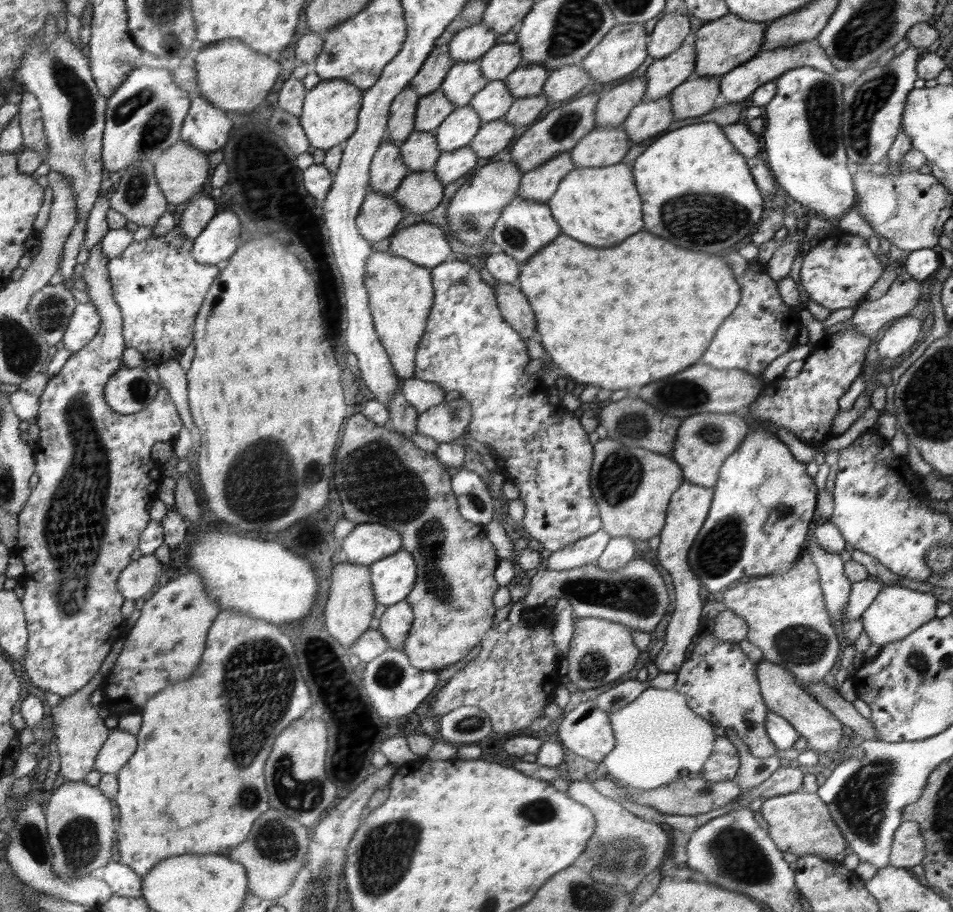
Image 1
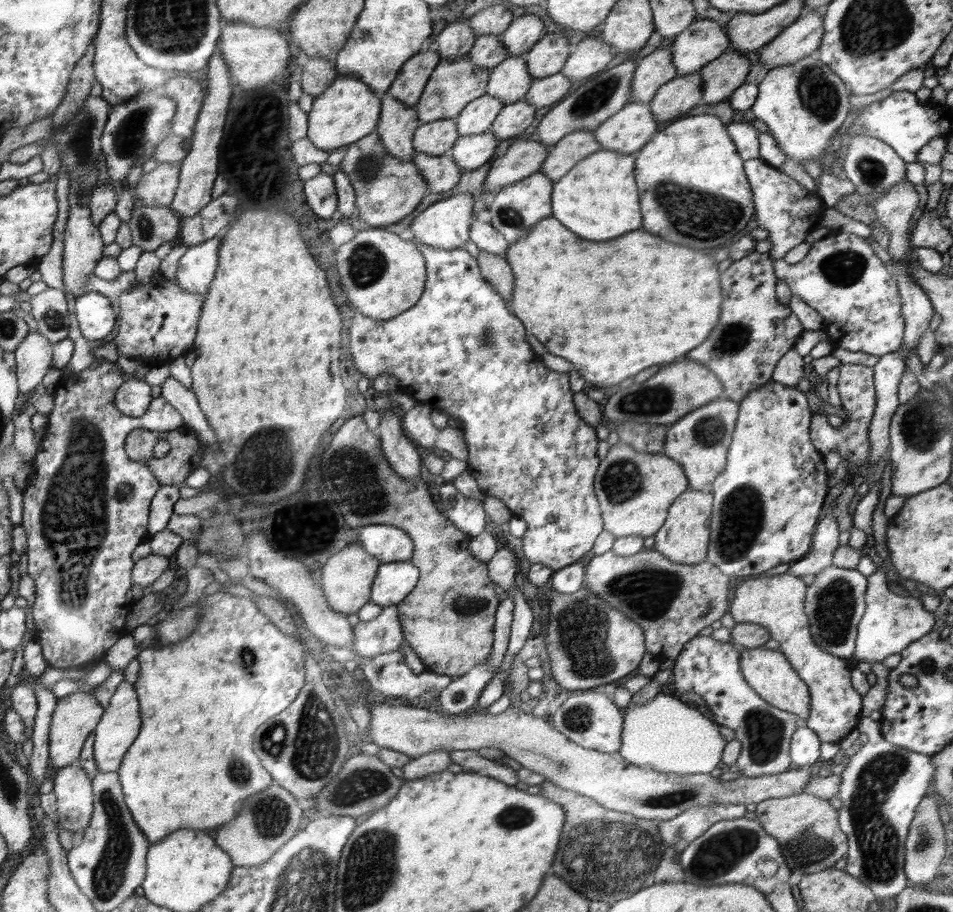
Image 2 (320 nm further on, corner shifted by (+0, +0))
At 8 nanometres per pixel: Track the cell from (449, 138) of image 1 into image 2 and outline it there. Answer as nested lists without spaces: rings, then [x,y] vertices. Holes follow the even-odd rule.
[[[488,94],[472,100],[454,118],[459,136],[465,137],[489,130],[503,106],[498,98]]]

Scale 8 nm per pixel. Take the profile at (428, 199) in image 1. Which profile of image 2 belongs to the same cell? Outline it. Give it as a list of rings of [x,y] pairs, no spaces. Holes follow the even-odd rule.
[[[416,153],[413,161],[429,184],[429,193],[446,193],[452,190],[460,181],[462,170],[450,154],[440,156]]]

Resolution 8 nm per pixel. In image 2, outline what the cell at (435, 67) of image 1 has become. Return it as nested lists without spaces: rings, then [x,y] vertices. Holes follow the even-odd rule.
[[[454,21],[438,34],[434,49],[441,60],[456,60],[470,53],[477,36],[467,21]]]

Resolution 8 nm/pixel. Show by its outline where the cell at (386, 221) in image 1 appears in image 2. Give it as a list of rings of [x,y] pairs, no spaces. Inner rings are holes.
[[[376,130],[366,135],[364,139],[347,146],[339,166],[355,190],[359,220],[367,222],[372,227],[394,224],[406,218],[422,202],[430,186],[421,176],[413,157],[397,159],[391,155]]]

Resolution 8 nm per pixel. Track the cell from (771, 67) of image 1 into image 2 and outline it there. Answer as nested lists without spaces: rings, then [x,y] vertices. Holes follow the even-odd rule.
[[[822,8],[806,11],[760,50],[758,62],[771,70],[796,64],[820,48],[823,35]]]

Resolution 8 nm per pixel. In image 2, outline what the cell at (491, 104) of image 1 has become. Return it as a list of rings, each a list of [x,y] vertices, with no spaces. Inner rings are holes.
[[[509,56],[490,71],[486,94],[498,98],[503,105],[512,104],[524,99],[532,81],[523,56]]]

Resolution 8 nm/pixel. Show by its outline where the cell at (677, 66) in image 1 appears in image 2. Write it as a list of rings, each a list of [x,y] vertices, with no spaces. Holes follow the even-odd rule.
[[[712,19],[694,20],[674,38],[672,66],[677,76],[688,76],[718,59],[730,46],[726,29]]]

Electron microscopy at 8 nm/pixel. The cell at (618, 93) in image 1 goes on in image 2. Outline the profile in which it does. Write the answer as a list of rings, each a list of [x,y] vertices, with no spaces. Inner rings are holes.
[[[661,46],[637,62],[631,82],[630,103],[649,104],[658,88],[675,77],[676,68],[672,66],[672,49],[669,46]]]

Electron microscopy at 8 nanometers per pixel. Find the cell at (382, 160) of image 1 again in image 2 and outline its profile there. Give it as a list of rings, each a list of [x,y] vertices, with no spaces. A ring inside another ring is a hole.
[[[387,94],[380,95],[381,118],[376,131],[387,151],[397,159],[410,159],[416,154],[413,138],[420,124],[416,108],[402,104]]]

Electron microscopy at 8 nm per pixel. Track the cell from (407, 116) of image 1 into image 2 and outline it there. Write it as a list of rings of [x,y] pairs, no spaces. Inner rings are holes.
[[[434,46],[418,52],[418,55],[410,59],[401,69],[400,75],[393,80],[388,90],[388,95],[401,101],[402,104],[416,108],[424,94],[426,84],[437,65],[441,63],[441,56],[438,56]]]

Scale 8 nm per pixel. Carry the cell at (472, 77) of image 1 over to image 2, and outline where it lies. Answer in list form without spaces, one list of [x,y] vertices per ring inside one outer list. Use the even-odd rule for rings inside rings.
[[[496,34],[477,36],[469,54],[470,60],[476,68],[489,71],[496,68],[508,57],[508,52],[506,52],[500,36]]]

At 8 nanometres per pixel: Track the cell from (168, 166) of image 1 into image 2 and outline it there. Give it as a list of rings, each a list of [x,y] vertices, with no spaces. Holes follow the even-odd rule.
[[[157,163],[156,168],[145,174],[135,191],[145,206],[169,206],[174,198],[174,190],[180,184],[181,165]]]

